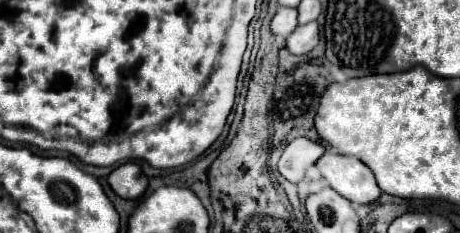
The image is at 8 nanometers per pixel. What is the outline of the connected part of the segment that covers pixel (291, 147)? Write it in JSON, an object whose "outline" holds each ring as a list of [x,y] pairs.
{"outline":[[[295,138],[283,150],[283,156],[277,164],[277,170],[289,182],[299,182],[309,166],[313,166],[325,152],[321,142],[313,142],[309,138]]]}

